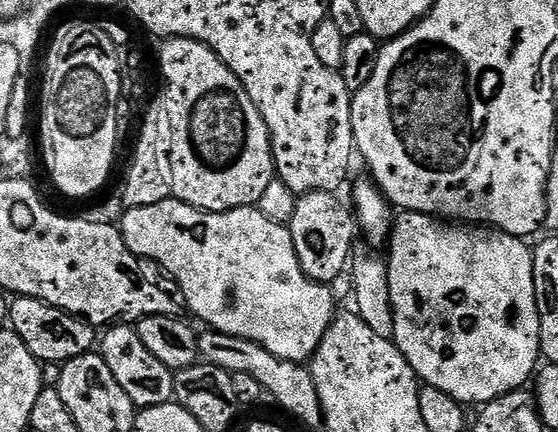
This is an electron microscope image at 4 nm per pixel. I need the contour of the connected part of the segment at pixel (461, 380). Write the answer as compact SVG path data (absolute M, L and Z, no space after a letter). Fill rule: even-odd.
M402 211L396 217L391 233L391 243L388 245L391 306L394 316L393 343L407 358L407 362L417 373L418 381L424 382L430 388L443 390L443 394L451 394L459 403L466 406L484 406L508 392L515 392L526 387L525 384L534 379L538 371L541 354L541 319L535 298L535 278L533 277L533 253L530 245L524 239L508 236L506 232L490 230L485 226L462 226L457 222L446 222L435 216L424 216L421 212Z

